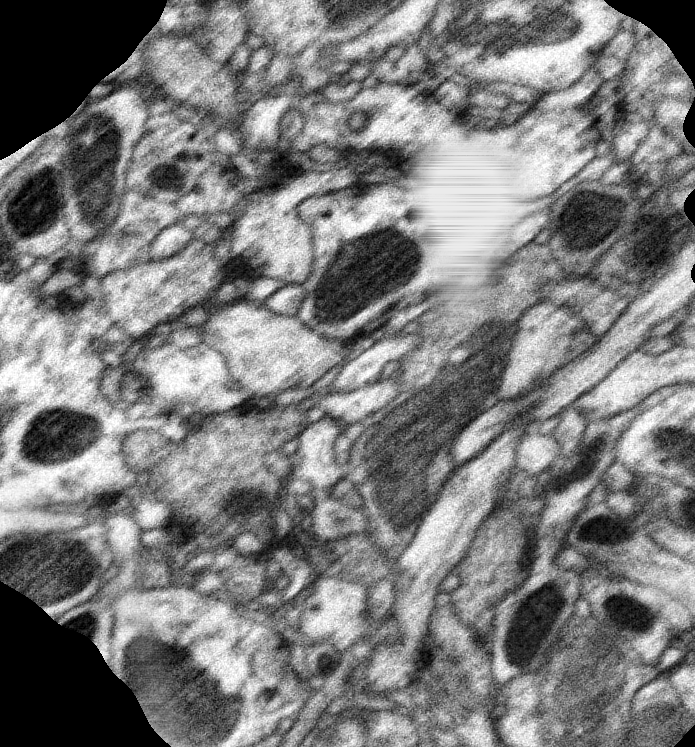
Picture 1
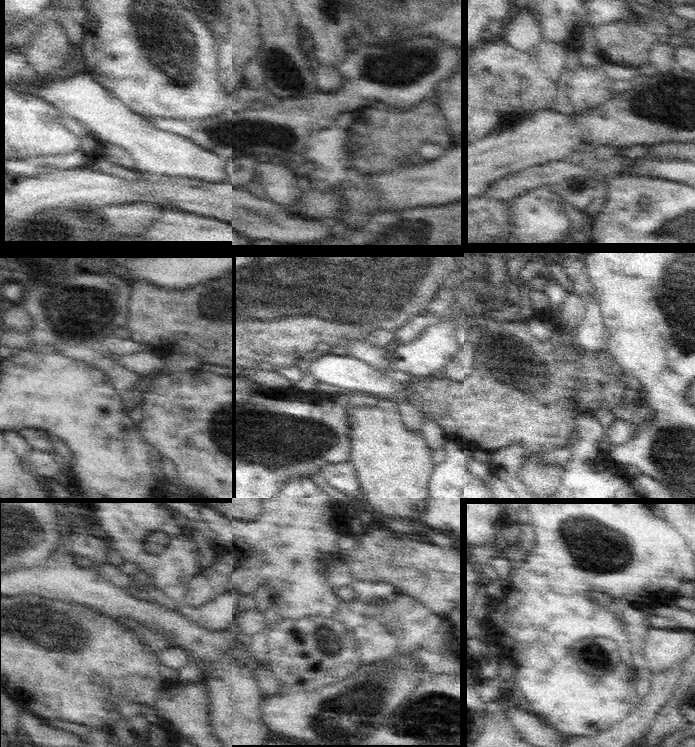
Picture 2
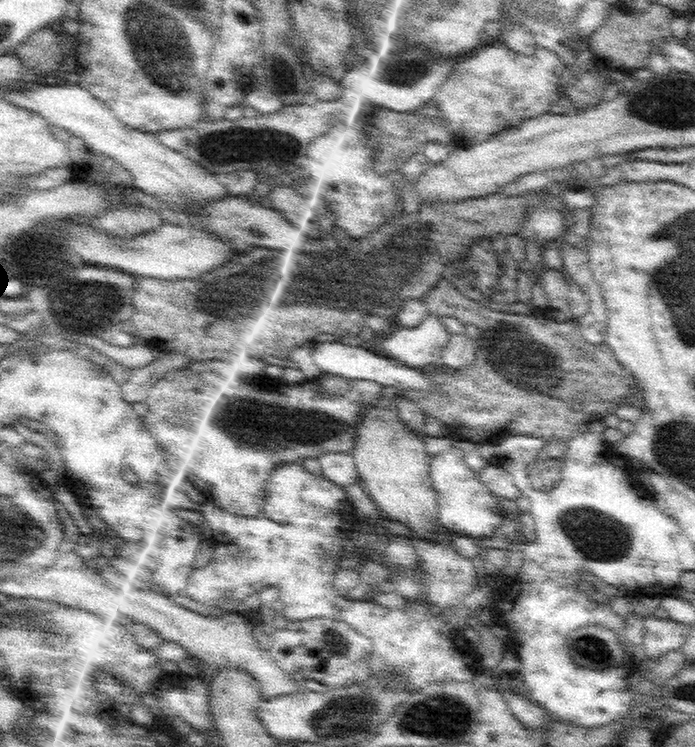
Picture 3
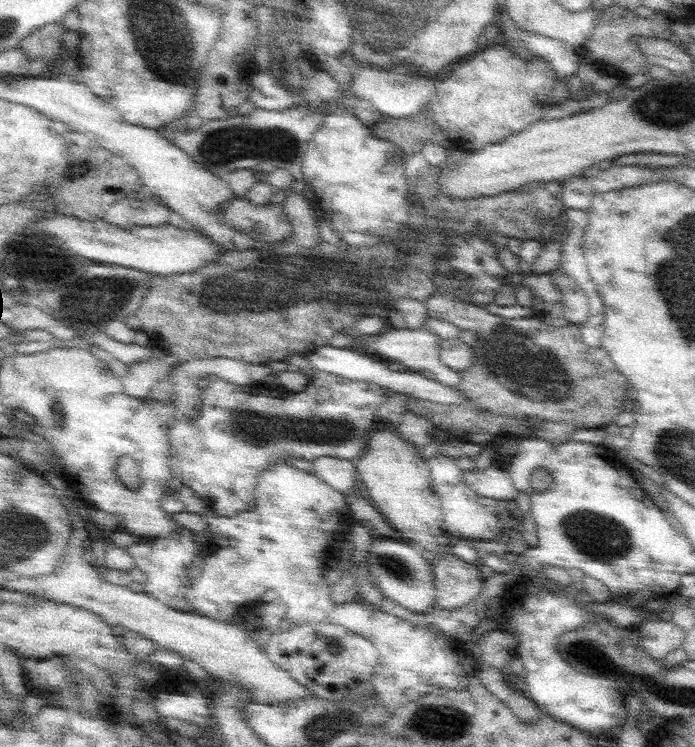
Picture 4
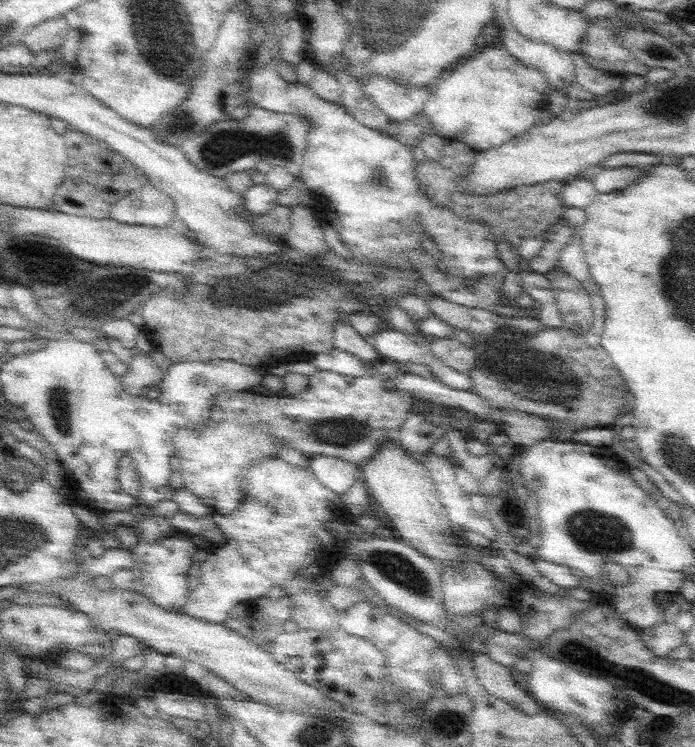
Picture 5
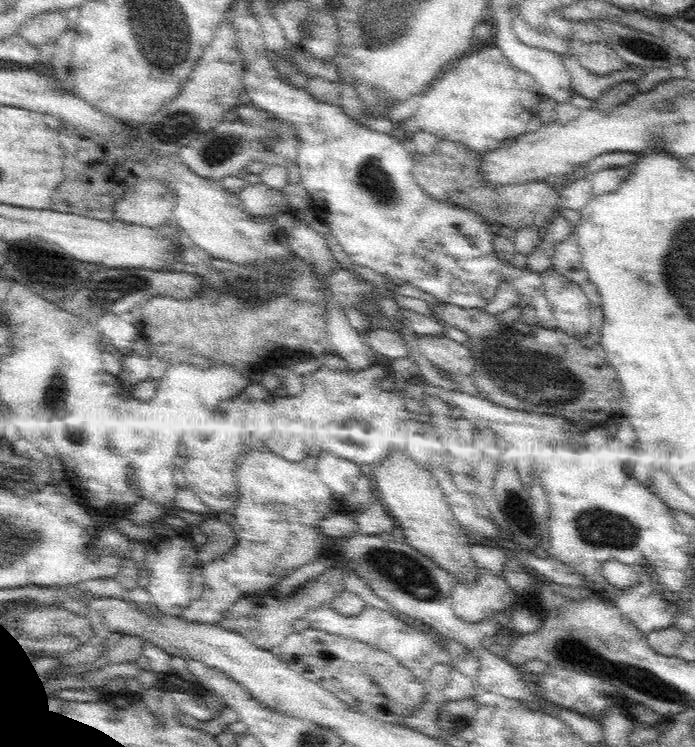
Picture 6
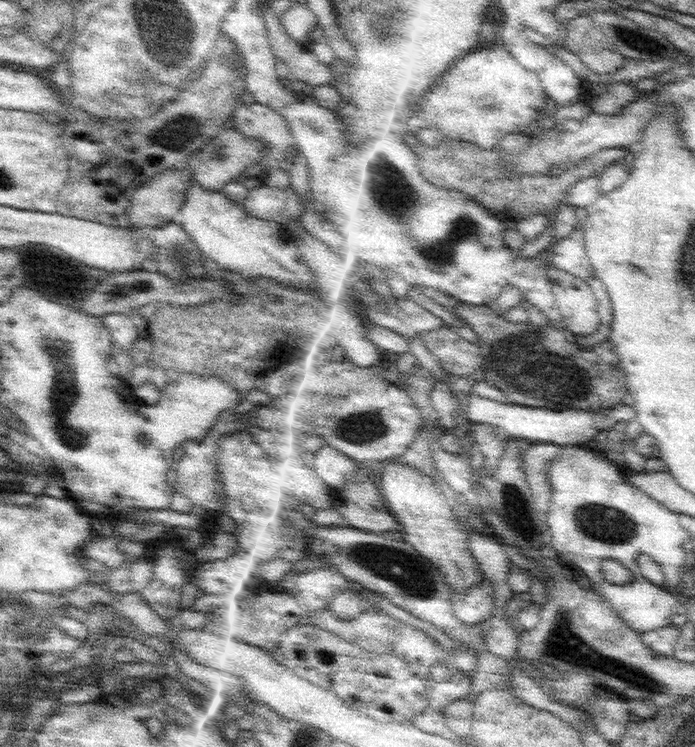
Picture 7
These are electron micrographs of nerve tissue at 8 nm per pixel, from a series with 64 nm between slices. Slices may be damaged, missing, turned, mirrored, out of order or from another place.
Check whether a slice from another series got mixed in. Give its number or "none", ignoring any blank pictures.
none

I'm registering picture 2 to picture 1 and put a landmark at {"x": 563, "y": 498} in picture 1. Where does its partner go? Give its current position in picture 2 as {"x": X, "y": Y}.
{"x": 290, "y": 126}

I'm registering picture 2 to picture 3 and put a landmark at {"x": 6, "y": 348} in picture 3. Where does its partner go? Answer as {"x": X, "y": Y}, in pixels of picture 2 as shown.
{"x": 8, "y": 353}

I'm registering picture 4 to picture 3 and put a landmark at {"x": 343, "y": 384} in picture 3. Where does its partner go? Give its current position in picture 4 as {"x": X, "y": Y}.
{"x": 341, "y": 388}

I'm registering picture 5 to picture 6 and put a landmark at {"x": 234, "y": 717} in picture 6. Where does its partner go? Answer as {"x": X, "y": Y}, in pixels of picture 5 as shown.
{"x": 230, "y": 717}

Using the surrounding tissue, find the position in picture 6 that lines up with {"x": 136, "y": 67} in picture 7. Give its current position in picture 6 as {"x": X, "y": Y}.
{"x": 133, "y": 64}

